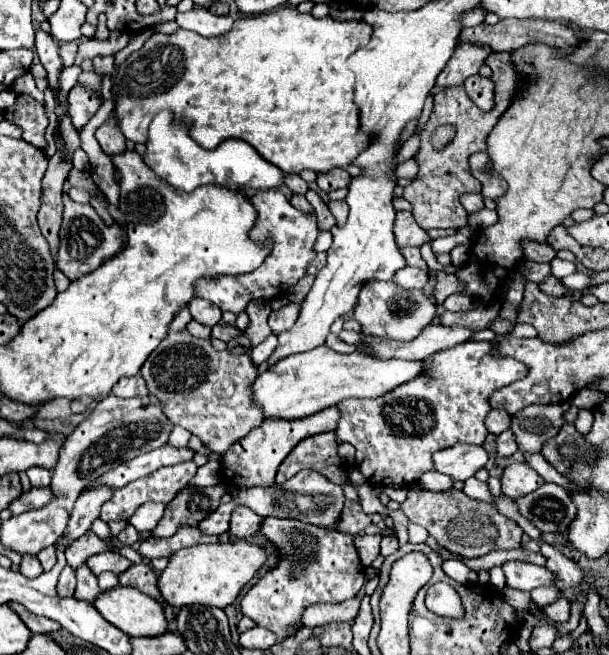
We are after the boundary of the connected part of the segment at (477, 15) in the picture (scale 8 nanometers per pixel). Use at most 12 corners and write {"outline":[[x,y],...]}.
{"outline":[[482,7],[466,13],[464,27],[484,23],[488,11]]}

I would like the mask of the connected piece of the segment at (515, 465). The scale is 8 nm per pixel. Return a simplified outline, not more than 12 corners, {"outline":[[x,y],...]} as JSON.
{"outline":[[512,461],[502,475],[502,493],[518,499],[544,479],[528,463]]}

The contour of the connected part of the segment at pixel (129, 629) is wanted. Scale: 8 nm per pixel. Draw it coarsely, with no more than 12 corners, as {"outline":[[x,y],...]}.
{"outline":[[134,587],[102,591],[92,605],[130,637],[168,631],[162,605]]}

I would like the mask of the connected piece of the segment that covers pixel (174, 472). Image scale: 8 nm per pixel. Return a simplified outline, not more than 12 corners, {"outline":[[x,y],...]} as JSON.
{"outline":[[194,461],[162,467],[116,490],[100,519],[128,521],[148,501],[168,505]]}

